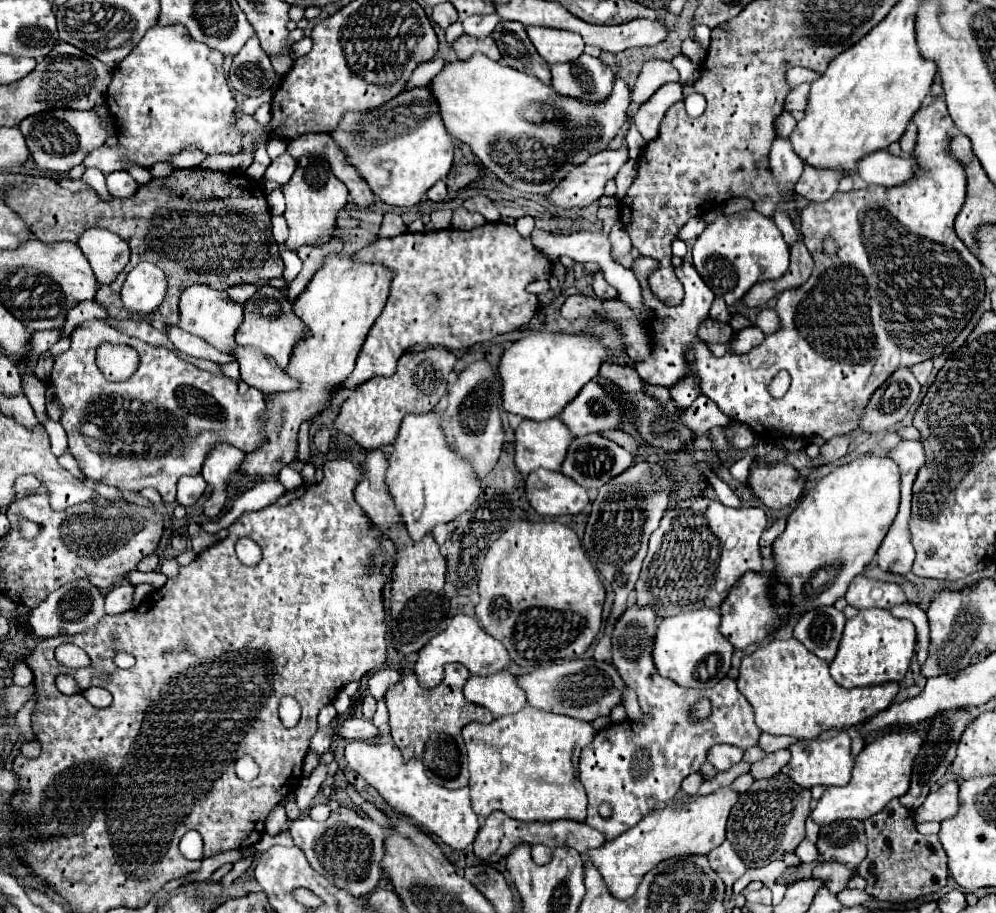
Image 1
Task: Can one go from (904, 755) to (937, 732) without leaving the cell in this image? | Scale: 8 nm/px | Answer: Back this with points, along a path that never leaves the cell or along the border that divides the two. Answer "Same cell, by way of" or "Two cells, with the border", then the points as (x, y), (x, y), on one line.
Two cells, with the border (900, 798), (908, 792), (913, 762), (924, 742), (925, 733)

